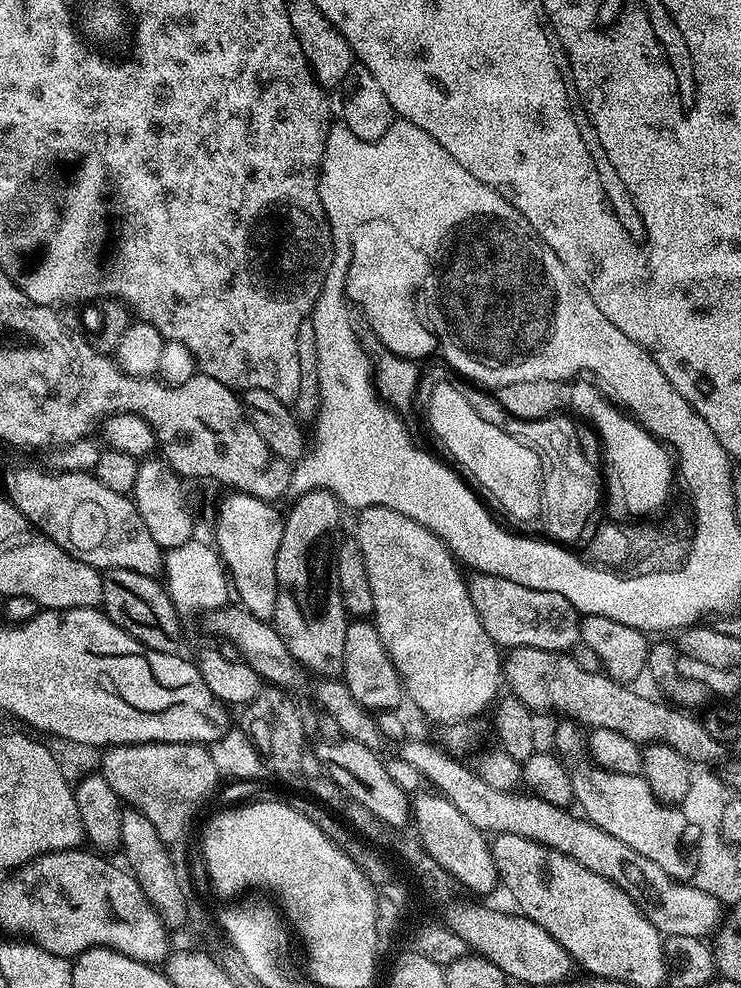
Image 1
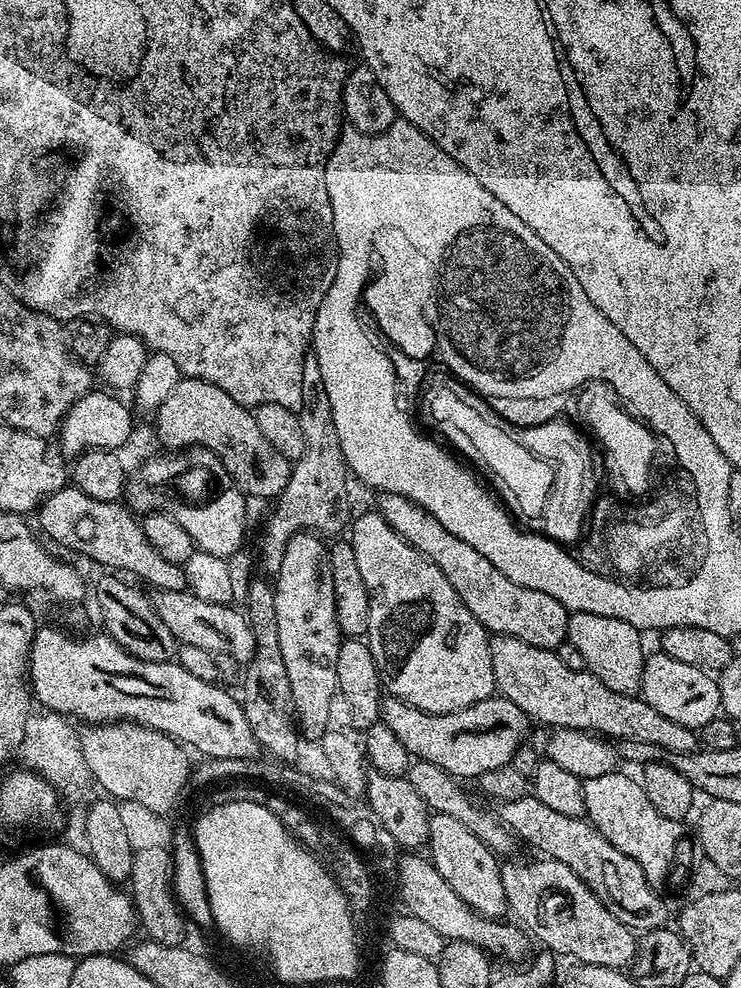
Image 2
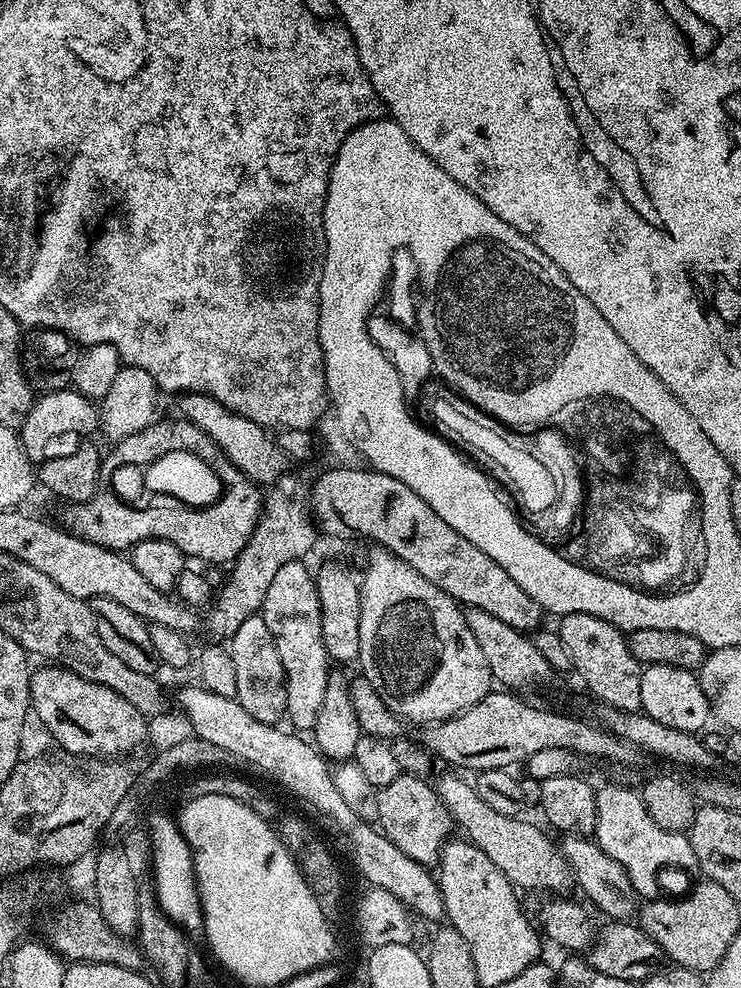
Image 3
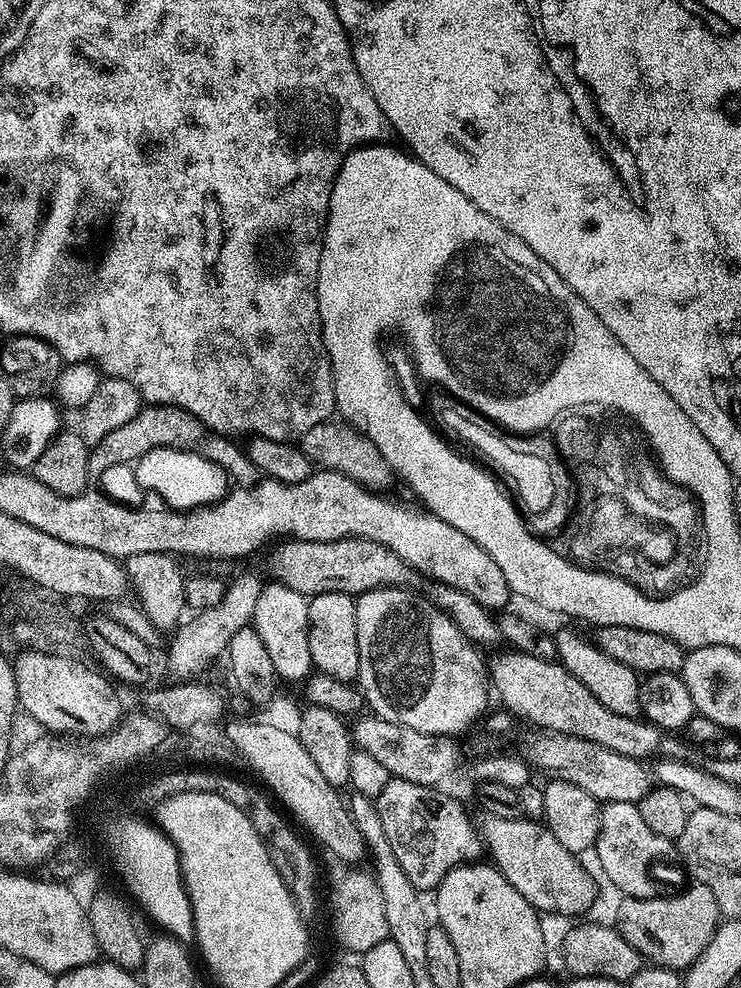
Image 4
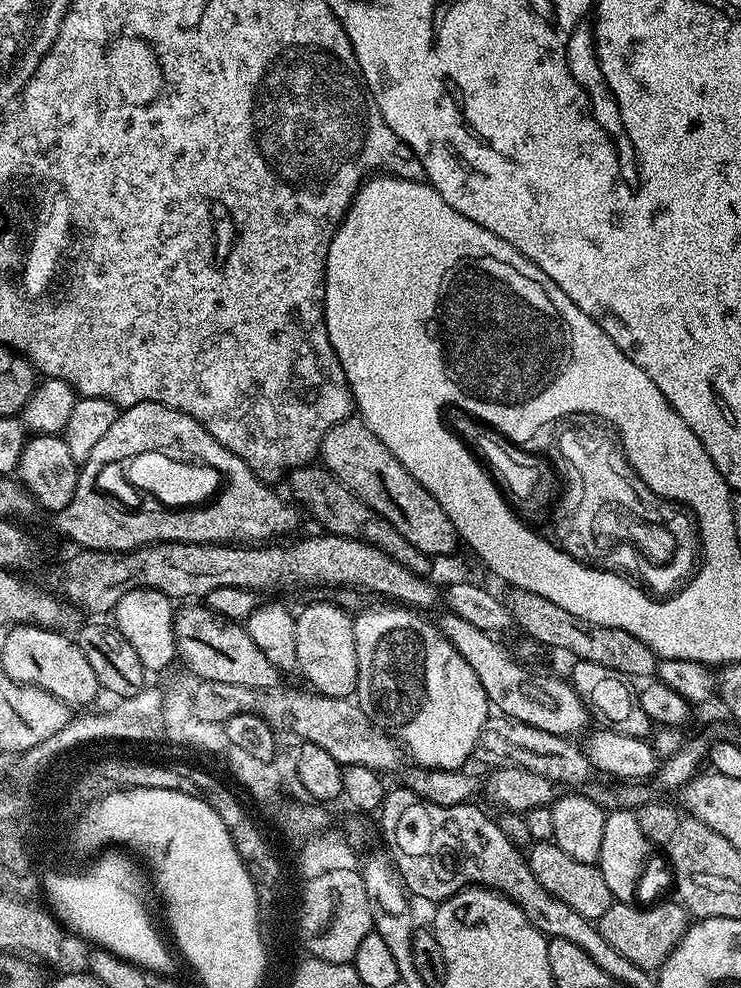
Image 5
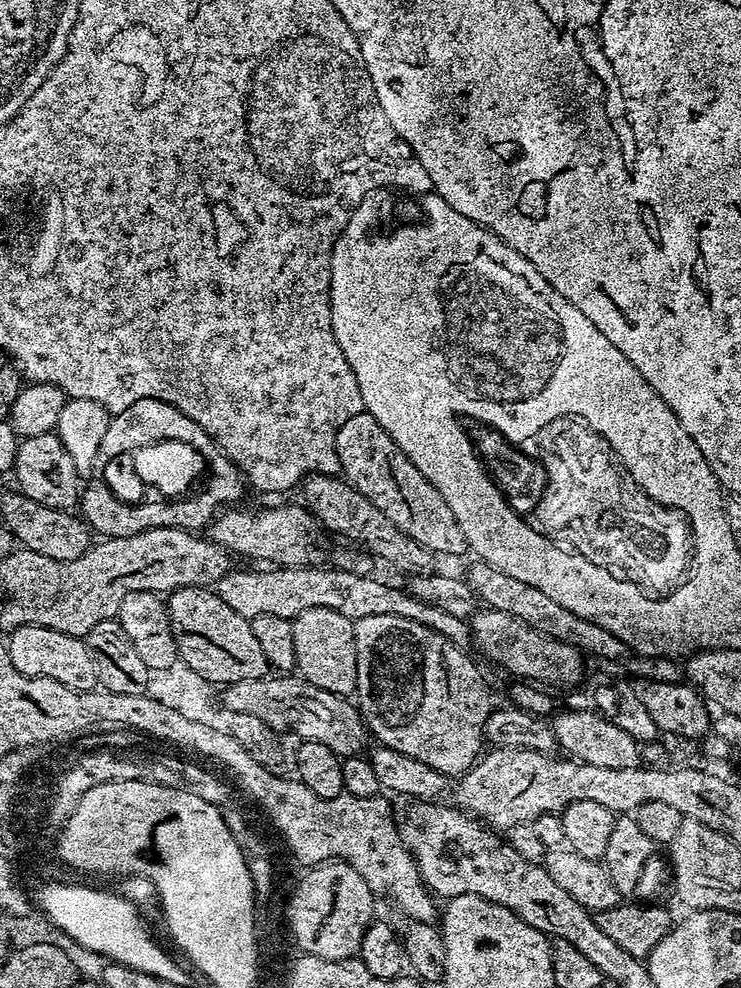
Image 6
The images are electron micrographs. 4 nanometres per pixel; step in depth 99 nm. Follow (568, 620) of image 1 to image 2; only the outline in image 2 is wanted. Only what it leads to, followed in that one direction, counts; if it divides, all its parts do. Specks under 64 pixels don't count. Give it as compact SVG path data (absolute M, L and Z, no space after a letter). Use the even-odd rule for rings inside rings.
M385 492L379 499L378 511L380 517L407 544L414 546L414 550L418 550L428 560L433 560L438 566L438 570L442 570L442 574L446 574L450 586L454 586L454 590L462 598L466 610L470 610L470 614L474 614L474 618L478 618L478 622L483 628L488 629L489 633L518 638L522 642L530 642L530 646L553 650L559 649L560 645L567 641L570 613L566 606L562 606L562 602L558 602L558 598L550 598L550 594L546 594L542 590L530 590L526 586L506 578L506 574L502 574L502 570L498 570L498 566L494 566L494 562L490 562L490 558L478 554L478 550L474 550L474 546L470 546L466 542L462 542L462 538L450 534L450 530L446 530L446 526L442 526L442 522L438 522L434 518L434 514L430 514L410 498L406 498L402 494Z

